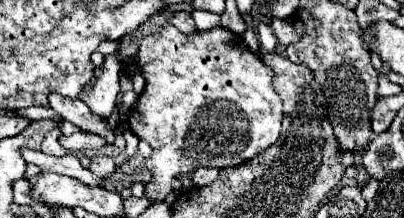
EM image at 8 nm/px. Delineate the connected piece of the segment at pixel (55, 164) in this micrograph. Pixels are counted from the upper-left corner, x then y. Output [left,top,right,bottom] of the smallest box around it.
[23,149,107,187]

